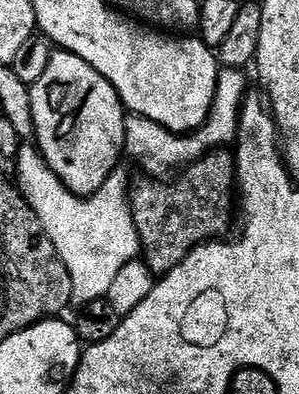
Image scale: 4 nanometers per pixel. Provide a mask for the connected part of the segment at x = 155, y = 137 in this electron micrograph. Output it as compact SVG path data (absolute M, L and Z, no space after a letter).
M219 84L208 119L193 133L185 135L168 131L160 127L160 123L152 123L152 119L127 116L125 156L139 161L146 168L145 172L150 175L166 175L169 174L166 173L169 169L178 171L185 166L193 165L206 154L221 150L226 147L226 144L229 146L237 138L238 116L242 110L242 102L246 100L247 96L248 89L242 85Z

